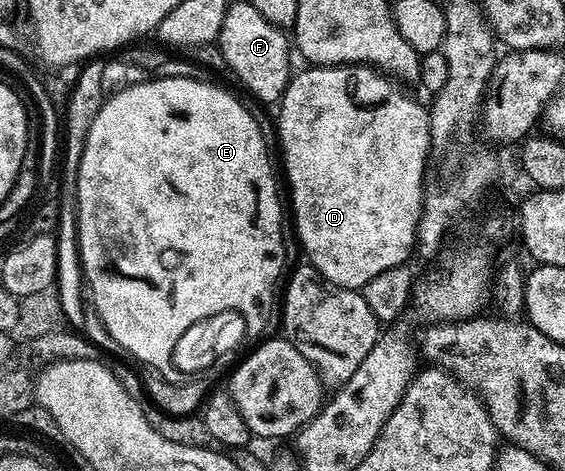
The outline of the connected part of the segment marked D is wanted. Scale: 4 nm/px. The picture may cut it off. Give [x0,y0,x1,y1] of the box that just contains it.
[277,64,434,290]

